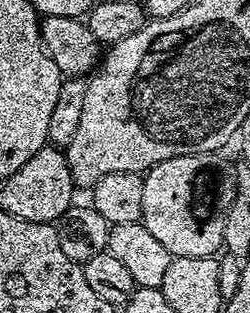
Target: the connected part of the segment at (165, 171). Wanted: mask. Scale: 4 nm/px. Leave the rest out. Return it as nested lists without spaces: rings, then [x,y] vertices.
[[[200,154],[175,156],[155,164],[144,175],[140,222],[174,258],[212,258],[224,247],[223,216],[215,201],[219,174],[209,161]]]

